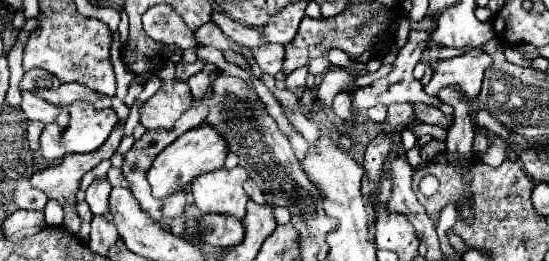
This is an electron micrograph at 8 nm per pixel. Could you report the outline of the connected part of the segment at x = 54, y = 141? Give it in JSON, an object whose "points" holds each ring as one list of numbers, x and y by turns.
{"points":[[58,107,58,109,60,109,60,113,58,113,56,121,46,125,40,135,40,151,46,159,60,159,64,155,62,147,58,145,58,133,62,133,62,129,66,129,68,109,62,109,62,107]]}

